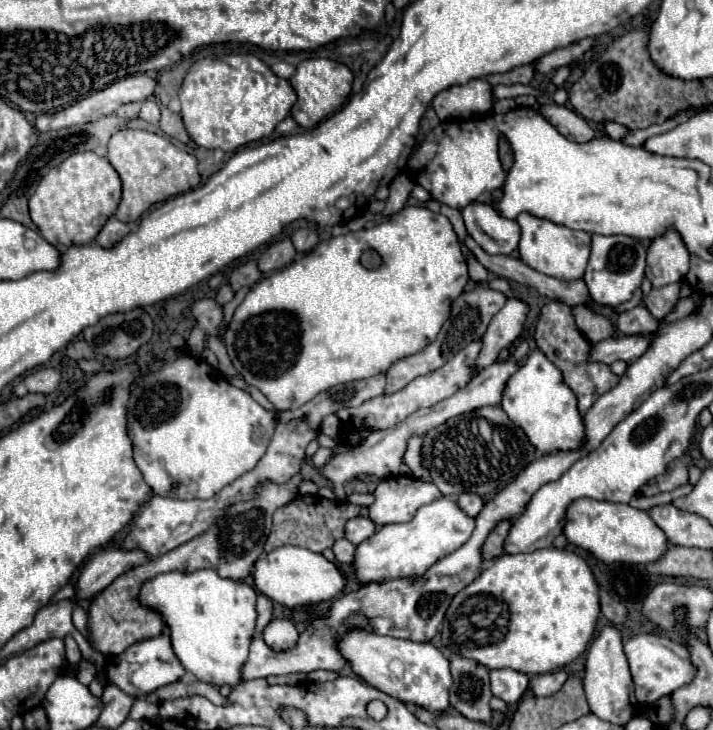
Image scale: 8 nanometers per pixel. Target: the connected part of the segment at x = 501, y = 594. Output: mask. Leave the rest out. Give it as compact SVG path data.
M539 549L535 553L503 555L457 593L447 609L441 629L443 645L461 657L475 659L487 669L515 669L525 675L557 671L575 661L591 641L599 619L599 585L585 559L567 549Z

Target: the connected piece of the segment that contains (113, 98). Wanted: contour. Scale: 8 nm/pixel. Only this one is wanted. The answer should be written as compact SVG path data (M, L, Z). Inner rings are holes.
M133 75L133 77L125 77L125 79L119 79L115 83L111 83L109 87L101 89L99 93L93 93L61 111L55 111L55 113L43 113L43 115L37 115L35 119L35 129L39 133L45 133L45 131L53 131L53 129L63 129L63 127L71 127L71 125L81 125L81 123L91 123L103 115L111 115L119 105L125 105L125 103L133 103L133 101L141 101L141 99L147 99L151 97L155 91L155 81L147 75Z

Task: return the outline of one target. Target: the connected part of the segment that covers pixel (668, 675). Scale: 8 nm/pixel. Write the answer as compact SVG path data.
M641 633L633 635L625 641L623 651L627 655L633 683L635 683L635 695L639 703L653 703L663 695L671 695L681 685L689 683L695 675L695 667L691 665L689 651L683 643L673 641L669 637L657 635L657 633Z

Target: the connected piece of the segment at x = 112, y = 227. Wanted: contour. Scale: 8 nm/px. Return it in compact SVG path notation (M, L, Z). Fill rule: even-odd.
M109 217L107 223L103 225L103 229L99 231L99 235L95 237L95 243L99 243L101 247L111 247L115 245L119 239L123 239L131 229L127 227L127 223L121 223L115 217Z

